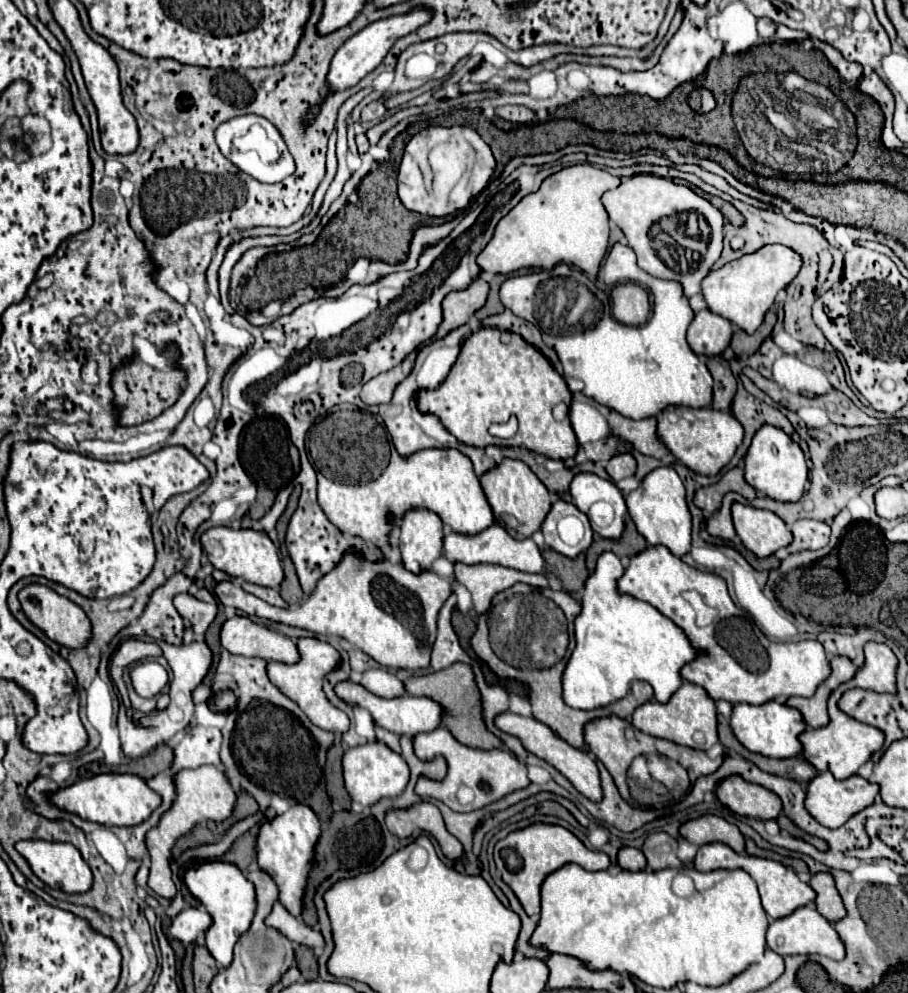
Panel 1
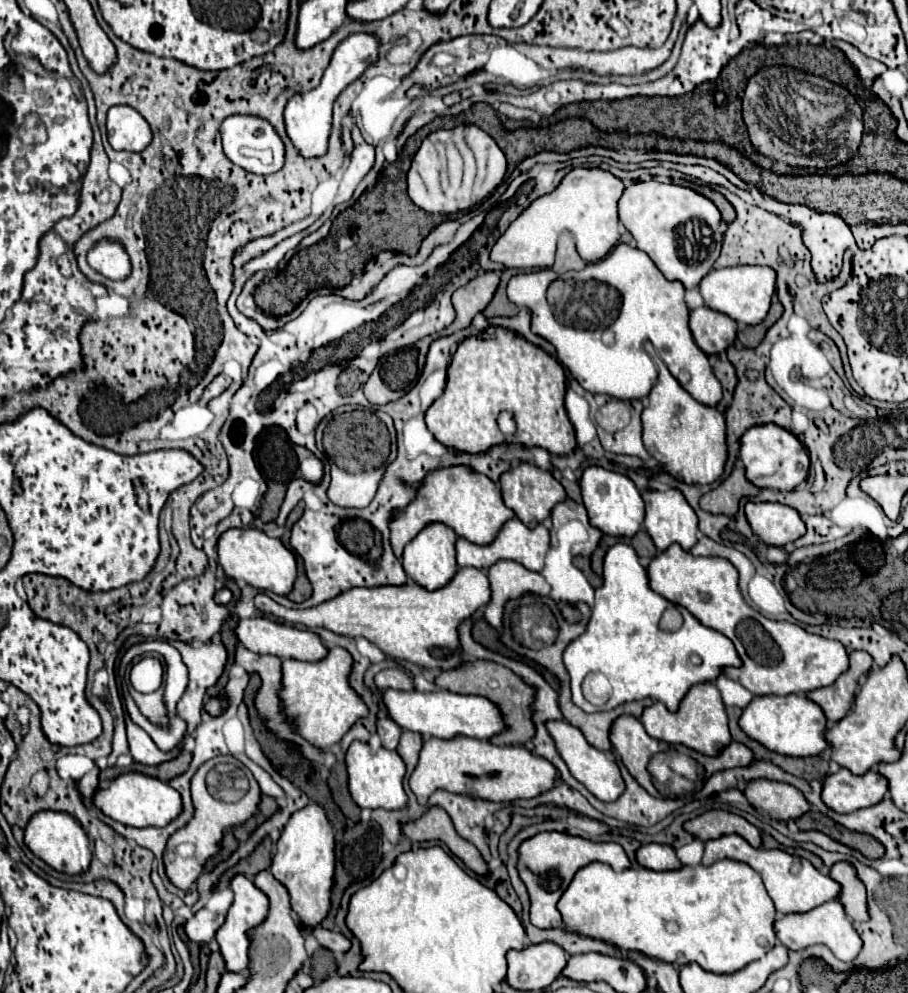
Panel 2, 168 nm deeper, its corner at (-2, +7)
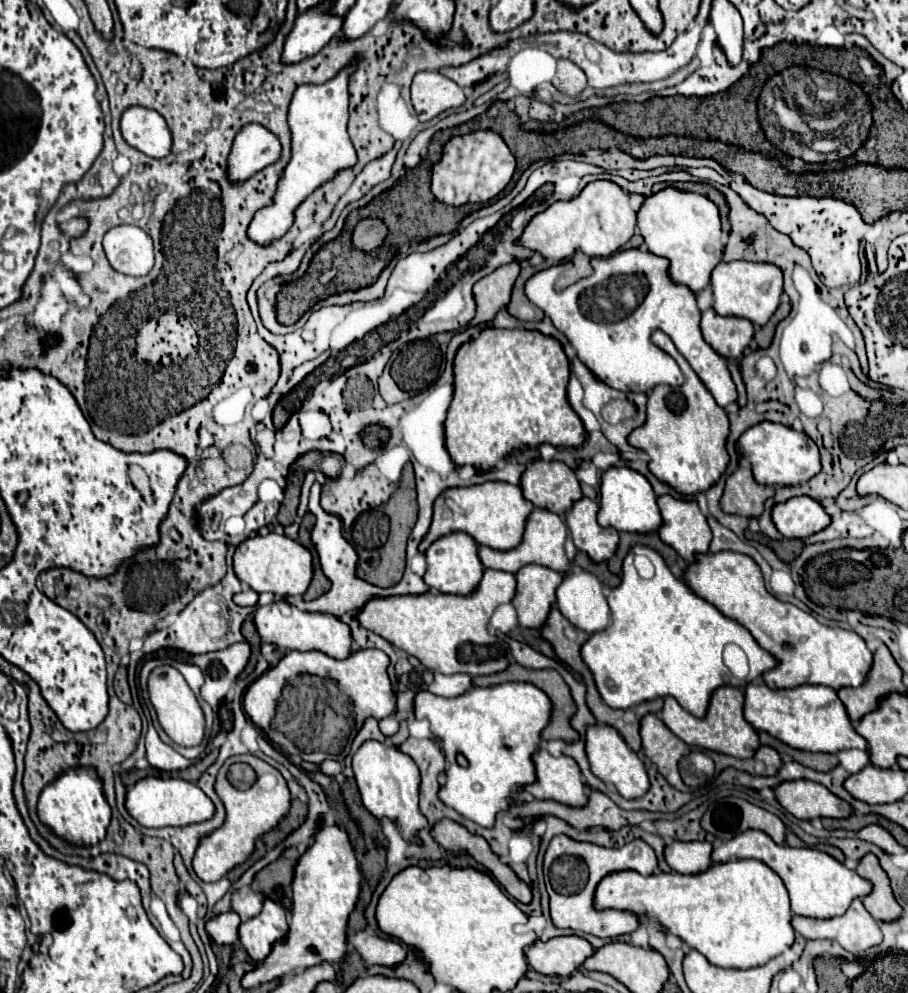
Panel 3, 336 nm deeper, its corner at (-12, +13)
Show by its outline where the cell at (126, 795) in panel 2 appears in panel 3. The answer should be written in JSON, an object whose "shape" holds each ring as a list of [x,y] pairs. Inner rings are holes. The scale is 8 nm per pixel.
{"shape":[[[147,776],[135,782],[133,788],[127,790],[125,796],[127,812],[147,828],[161,828],[161,826],[187,826],[195,822],[203,822],[213,816],[215,806],[205,796],[205,792],[195,784],[181,778],[155,778]]]}

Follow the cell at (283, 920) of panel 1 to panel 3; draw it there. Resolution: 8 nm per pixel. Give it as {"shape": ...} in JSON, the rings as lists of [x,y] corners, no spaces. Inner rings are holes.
{"shape":[[[365,930],[357,934],[349,934],[347,942],[359,952],[359,956],[367,964],[383,964],[395,966],[405,958],[405,948],[395,940],[385,940],[379,936],[371,936]]]}

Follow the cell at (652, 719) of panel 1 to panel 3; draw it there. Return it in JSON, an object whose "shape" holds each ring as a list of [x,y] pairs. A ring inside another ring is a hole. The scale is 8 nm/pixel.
{"shape":[[[735,686],[717,688],[711,696],[707,714],[703,718],[687,714],[687,710],[683,710],[673,696],[665,698],[665,704],[663,704],[663,710],[661,710],[659,716],[665,722],[665,726],[677,738],[687,742],[689,746],[729,754],[729,756],[735,756],[735,758],[751,758],[753,752],[759,748],[759,738],[757,738],[755,728],[743,718],[743,690],[735,688]]]}

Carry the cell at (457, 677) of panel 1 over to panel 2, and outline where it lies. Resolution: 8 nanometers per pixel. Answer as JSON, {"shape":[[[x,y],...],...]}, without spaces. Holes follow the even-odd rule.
{"shape":[[[477,660],[477,662],[465,662],[459,670],[447,670],[441,672],[435,680],[435,684],[439,688],[451,690],[451,692],[459,692],[459,694],[479,694],[485,696],[489,700],[493,700],[495,704],[501,706],[503,714],[505,714],[505,724],[507,730],[503,730],[501,734],[497,734],[495,738],[491,738],[493,744],[525,744],[535,736],[535,724],[533,724],[533,696],[535,696],[535,688],[527,682],[523,682],[517,674],[513,674],[509,668],[489,662],[489,660]]]}

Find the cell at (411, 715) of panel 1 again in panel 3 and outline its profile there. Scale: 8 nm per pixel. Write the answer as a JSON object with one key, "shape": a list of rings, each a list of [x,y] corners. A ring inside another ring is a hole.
{"shape":[[[507,682],[471,688],[455,698],[443,698],[421,690],[415,694],[413,710],[417,720],[429,720],[431,732],[441,740],[449,762],[447,782],[439,790],[439,798],[465,818],[491,828],[495,814],[509,808],[509,792],[535,780],[533,764],[525,762],[531,762],[531,754],[539,744],[539,732],[549,722],[549,698],[533,684]],[[459,752],[467,758],[467,768],[455,762],[455,754]]]}

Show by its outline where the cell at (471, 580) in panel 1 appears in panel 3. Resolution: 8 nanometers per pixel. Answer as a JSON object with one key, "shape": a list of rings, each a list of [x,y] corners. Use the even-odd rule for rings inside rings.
{"shape":[[[527,564],[517,574],[517,592],[511,604],[517,610],[517,622],[525,628],[541,628],[549,608],[555,604],[555,590],[561,584],[563,576],[559,572],[539,566]]]}

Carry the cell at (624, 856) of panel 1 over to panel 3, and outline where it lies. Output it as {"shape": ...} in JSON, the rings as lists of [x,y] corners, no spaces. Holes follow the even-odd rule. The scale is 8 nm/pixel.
{"shape":[[[679,842],[665,846],[665,862],[679,874],[697,874],[711,864],[709,842]]]}

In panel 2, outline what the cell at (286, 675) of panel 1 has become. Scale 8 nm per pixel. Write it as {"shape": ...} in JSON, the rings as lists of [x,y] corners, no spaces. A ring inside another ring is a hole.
{"shape":[[[331,648],[327,658],[319,662],[283,660],[283,676],[279,688],[281,710],[287,718],[295,718],[297,734],[311,742],[321,752],[327,752],[345,736],[355,720],[369,716],[369,708],[363,698],[349,686],[349,674],[353,658],[343,648]]]}

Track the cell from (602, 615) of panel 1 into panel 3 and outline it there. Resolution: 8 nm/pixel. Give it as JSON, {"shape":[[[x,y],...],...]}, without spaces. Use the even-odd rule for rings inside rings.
{"shape":[[[641,544],[631,546],[631,550],[627,552],[627,556],[623,560],[621,584],[611,590],[611,594],[607,596],[607,602],[609,602],[609,608],[611,608],[611,624],[605,630],[595,632],[583,644],[581,658],[589,666],[601,698],[611,708],[627,710],[627,708],[637,706],[637,704],[641,704],[645,700],[655,698],[655,696],[673,696],[687,712],[701,718],[707,712],[709,698],[711,698],[711,692],[715,688],[725,686],[725,684],[743,686],[743,684],[759,678],[763,672],[767,672],[767,670],[771,670],[775,666],[775,658],[767,650],[763,650],[741,624],[737,624],[735,620],[723,616],[713,604],[697,598],[681,580],[677,580],[669,572],[663,558],[649,546],[641,546]],[[637,554],[647,554],[649,560],[653,562],[655,576],[651,580],[643,580],[637,574],[635,564],[633,564],[633,558]],[[731,642],[735,642],[741,650],[745,650],[745,654],[749,658],[749,676],[743,682],[737,680],[731,674],[731,670],[725,666],[725,662],[723,662],[723,648],[727,644],[731,644]],[[605,678],[611,678],[619,688],[623,688],[623,694],[609,694],[609,690],[605,686]]]}

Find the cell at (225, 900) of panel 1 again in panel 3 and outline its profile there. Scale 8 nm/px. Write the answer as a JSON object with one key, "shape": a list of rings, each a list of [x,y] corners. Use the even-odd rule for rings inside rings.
{"shape":[[[263,898],[263,908],[257,916],[241,922],[239,926],[239,942],[251,956],[251,960],[261,962],[269,950],[271,944],[287,934],[287,910],[275,902],[273,898]]]}

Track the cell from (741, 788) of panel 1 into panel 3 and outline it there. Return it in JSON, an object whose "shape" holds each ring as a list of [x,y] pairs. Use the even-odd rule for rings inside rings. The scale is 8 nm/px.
{"shape":[[[787,780],[773,788],[779,804],[795,818],[847,818],[851,806],[833,796],[823,784],[811,780]]]}

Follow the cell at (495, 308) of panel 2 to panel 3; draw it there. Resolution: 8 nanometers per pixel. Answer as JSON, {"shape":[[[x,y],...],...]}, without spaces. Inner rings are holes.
{"shape":[[[523,268],[521,276],[517,278],[517,284],[513,286],[513,296],[511,296],[511,302],[507,304],[507,312],[511,316],[515,316],[517,320],[533,320],[533,322],[537,322],[537,320],[543,318],[543,312],[535,304],[531,304],[527,300],[527,296],[523,294],[523,284],[525,284],[525,280],[529,276],[531,276],[531,270]]]}

